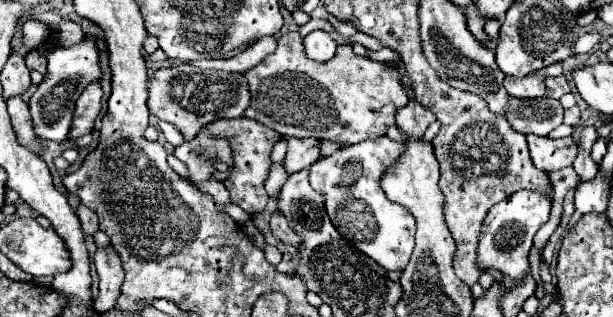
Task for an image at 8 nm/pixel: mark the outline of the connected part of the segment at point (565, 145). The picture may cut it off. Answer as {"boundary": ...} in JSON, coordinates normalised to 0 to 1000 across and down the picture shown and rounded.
{"boundary":[[[860,426],[860,451],[863,451],[866,502],[873,527],[883,539],[909,539],[928,527],[945,489],[945,470],[931,432],[899,438],[899,432]]]}

